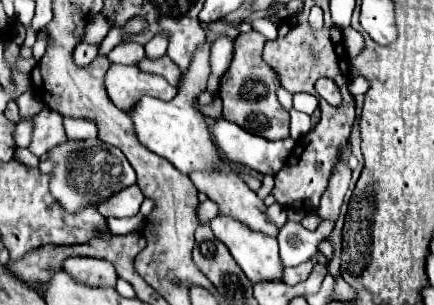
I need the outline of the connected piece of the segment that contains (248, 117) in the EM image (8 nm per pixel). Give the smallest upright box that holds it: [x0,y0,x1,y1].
[220,30,290,140]

